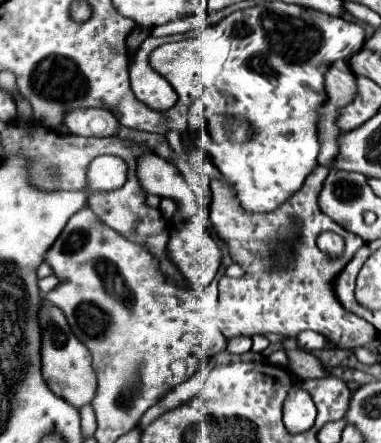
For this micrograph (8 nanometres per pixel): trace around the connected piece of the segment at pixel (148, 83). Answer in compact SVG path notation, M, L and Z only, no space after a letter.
M148 36L132 56L132 64L130 64L132 92L140 102L144 102L152 110L160 110L160 112L168 110L172 106L174 88L150 68L148 58L154 48L166 42L174 42L174 40L176 40L174 36L166 36L166 38Z

